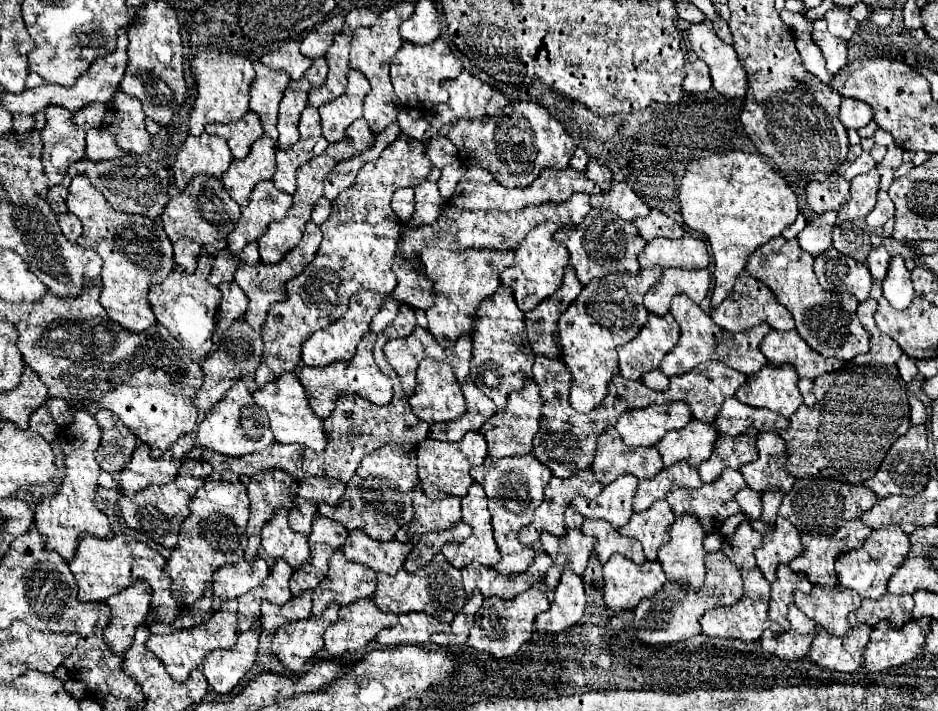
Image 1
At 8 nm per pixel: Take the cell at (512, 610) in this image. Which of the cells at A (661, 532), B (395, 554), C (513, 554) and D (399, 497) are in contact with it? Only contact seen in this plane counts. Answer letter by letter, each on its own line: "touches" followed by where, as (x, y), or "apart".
A: apart
B: apart
C: apart
D: apart

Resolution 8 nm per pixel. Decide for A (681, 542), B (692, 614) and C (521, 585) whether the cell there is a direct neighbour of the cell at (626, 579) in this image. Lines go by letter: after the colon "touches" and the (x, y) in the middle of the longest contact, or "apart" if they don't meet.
A: touches (662, 569)
B: touches (650, 597)
C: apart

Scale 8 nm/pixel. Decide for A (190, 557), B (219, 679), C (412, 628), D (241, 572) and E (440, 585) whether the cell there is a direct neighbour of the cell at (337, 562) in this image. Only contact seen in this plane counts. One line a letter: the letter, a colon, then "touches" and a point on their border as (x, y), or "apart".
A: apart
B: apart
C: apart
D: apart
E: touches (375, 585)

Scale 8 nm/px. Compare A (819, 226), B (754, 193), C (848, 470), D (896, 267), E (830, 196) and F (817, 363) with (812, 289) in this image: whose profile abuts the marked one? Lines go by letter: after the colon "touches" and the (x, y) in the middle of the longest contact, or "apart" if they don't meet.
A: touches (803, 248)
B: touches (758, 248)
C: touches (865, 330)
D: apart
E: apart
F: touches (815, 350)

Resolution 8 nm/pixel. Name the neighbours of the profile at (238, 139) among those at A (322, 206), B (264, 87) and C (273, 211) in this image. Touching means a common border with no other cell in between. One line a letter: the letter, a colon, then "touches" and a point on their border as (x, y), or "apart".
A: apart
B: touches (259, 120)
C: apart

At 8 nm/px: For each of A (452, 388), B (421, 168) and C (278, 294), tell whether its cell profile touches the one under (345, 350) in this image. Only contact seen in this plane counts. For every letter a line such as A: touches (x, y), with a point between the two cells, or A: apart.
A: apart
B: touches (341, 317)
C: apart

